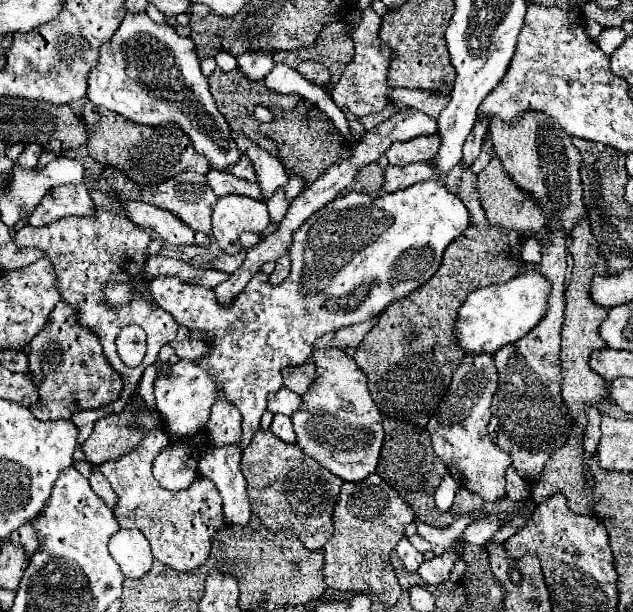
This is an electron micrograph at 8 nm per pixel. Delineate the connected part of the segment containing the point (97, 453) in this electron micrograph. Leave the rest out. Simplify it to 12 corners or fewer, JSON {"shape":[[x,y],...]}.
{"shape":[[142,400],[96,422],[82,444],[92,466],[134,450],[160,416]]}

